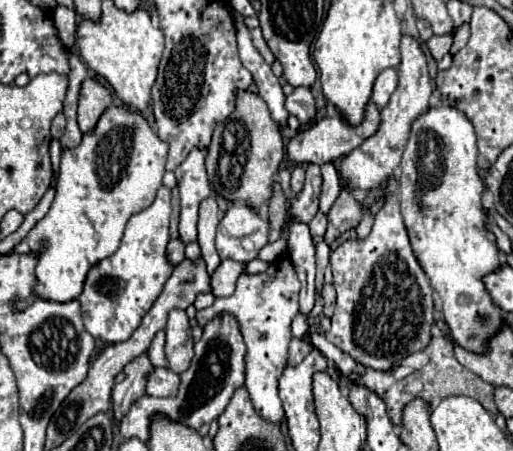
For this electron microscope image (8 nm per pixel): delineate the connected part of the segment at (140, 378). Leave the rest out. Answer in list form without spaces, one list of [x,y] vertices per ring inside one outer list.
[[[140,355],[140,359],[134,359],[132,363],[128,363],[128,367],[124,369],[126,379],[122,383],[116,383],[112,389],[112,409],[114,409],[114,421],[120,425],[122,417],[128,413],[130,405],[142,397],[144,391],[144,375],[148,375],[148,371],[154,371],[152,363],[148,361],[148,355]]]

